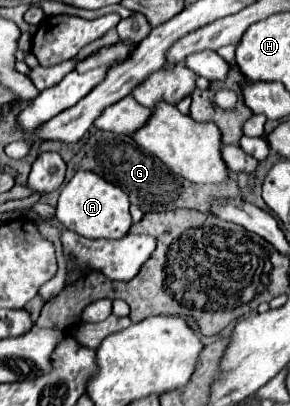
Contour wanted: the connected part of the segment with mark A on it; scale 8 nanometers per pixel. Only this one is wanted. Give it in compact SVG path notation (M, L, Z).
M78 170L74 174L74 178L62 188L62 192L58 196L58 206L56 206L56 218L66 230L72 230L72 232L92 238L92 240L124 238L132 226L128 196L118 186L114 186L114 184L106 182L104 178L100 178L98 174L86 172L86 170Z

